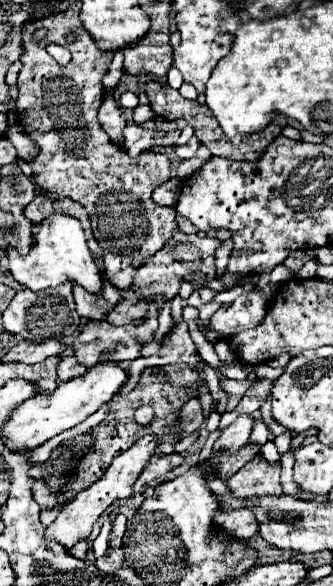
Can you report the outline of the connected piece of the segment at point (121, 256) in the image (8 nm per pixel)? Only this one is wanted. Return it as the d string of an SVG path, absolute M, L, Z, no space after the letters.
M77 24L75 40L71 44L71 62L59 66L45 50L45 42L33 42L33 36L23 34L23 58L19 72L19 100L17 116L19 126L29 134L29 138L41 148L41 154L31 162L33 178L43 190L55 192L63 198L81 202L87 208L93 236L103 248L103 272L105 278L119 290L129 290L133 286L135 270L143 266L155 252L159 252L179 230L175 208L161 208L151 200L151 192L171 178L171 162L165 154L143 152L139 158L131 158L121 146L115 146L97 120L97 110L103 102L103 84L101 78L109 70L111 54L99 54L87 32Z

